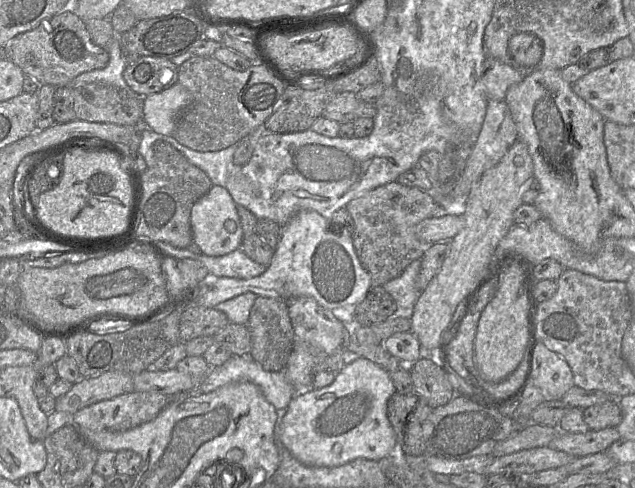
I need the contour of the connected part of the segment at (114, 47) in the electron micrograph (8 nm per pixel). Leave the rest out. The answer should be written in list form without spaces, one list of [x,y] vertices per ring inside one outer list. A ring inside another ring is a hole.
[[[113,29],[113,39],[108,46],[109,62],[104,68],[84,72],[74,78],[70,85],[65,87],[74,89],[88,83],[105,83],[121,90],[131,90],[123,77],[127,62],[120,50],[121,35],[122,33]]]

